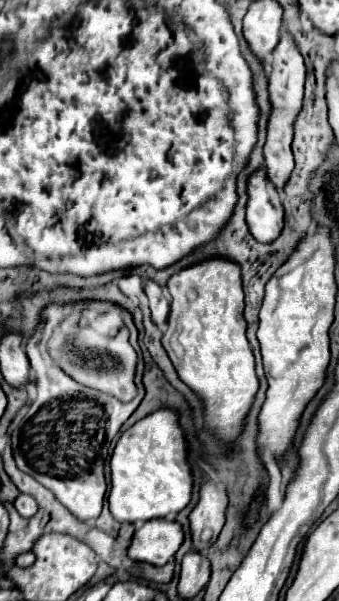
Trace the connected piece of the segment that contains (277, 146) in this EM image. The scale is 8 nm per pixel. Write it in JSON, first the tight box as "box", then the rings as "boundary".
{"box":[264,30,304,190],"boundary":[[[282,30],[280,34],[280,42],[272,52],[272,72],[270,72],[270,82],[268,82],[268,90],[270,90],[270,102],[272,102],[272,114],[270,114],[270,122],[268,122],[268,138],[264,144],[264,158],[266,158],[266,178],[270,182],[274,182],[274,186],[278,190],[284,190],[286,182],[290,180],[292,168],[294,168],[294,160],[292,160],[292,124],[296,120],[296,114],[302,106],[302,94],[304,94],[304,58],[298,50],[298,44],[290,38],[288,30]]]}

